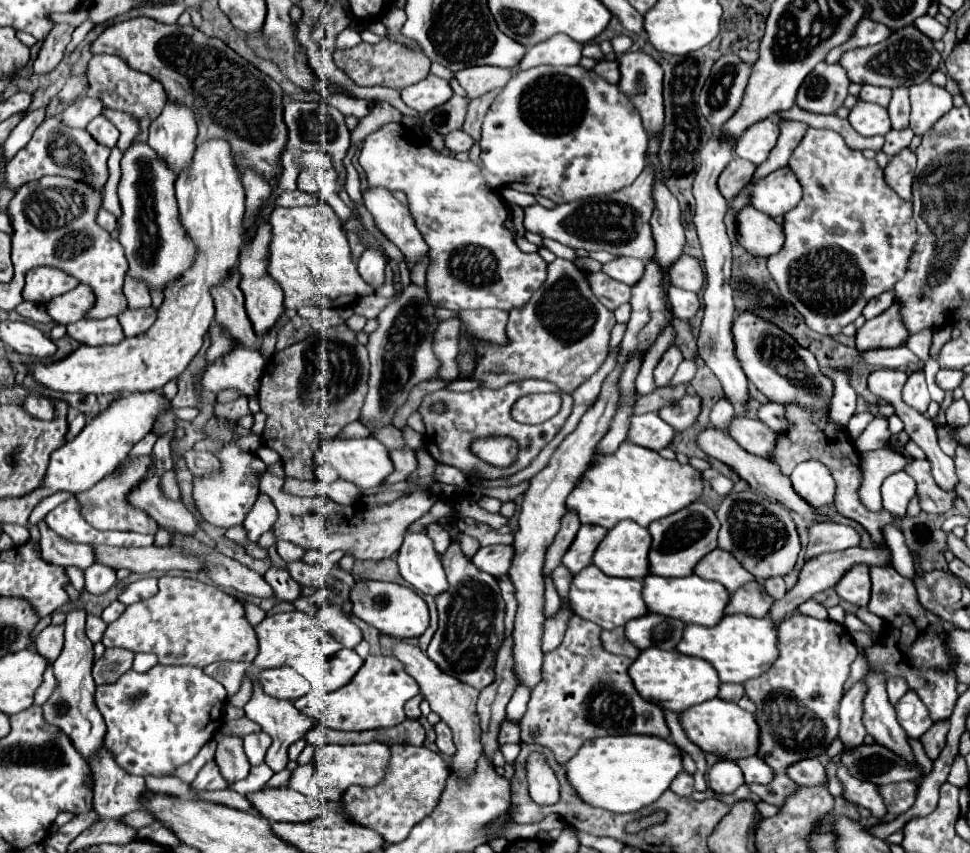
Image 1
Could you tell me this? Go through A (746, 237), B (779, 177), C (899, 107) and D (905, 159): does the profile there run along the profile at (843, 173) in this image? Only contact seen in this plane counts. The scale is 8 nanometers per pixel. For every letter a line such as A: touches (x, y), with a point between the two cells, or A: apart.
A: touches (783, 243)
B: touches (800, 185)
C: apart
D: touches (893, 189)

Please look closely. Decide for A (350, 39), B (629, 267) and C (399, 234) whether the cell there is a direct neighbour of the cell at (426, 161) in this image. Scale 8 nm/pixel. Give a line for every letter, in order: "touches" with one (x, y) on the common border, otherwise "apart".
A: apart
B: apart
C: touches (417, 228)

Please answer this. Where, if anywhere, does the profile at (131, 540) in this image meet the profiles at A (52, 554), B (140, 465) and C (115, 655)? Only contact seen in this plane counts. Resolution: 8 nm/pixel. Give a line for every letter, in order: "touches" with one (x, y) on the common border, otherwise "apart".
A: touches (64, 536)
B: touches (107, 530)
C: apart

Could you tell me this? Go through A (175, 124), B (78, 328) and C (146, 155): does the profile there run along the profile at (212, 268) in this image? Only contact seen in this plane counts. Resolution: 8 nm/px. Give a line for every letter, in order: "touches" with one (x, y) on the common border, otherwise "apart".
A: touches (191, 160)
B: touches (101, 345)
C: touches (185, 230)

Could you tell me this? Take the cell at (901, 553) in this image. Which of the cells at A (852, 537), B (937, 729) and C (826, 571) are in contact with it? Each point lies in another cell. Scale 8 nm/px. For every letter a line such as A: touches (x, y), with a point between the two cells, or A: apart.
A: apart
B: apart
C: touches (890, 554)

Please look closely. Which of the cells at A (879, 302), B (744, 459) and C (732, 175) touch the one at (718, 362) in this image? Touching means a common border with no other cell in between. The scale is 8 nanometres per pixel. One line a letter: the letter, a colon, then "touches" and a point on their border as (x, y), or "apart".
A: apart
B: apart
C: touches (719, 177)

